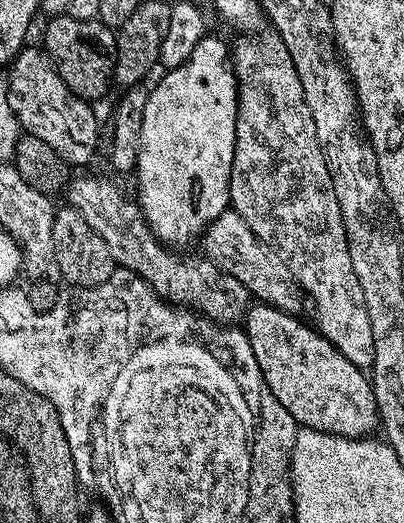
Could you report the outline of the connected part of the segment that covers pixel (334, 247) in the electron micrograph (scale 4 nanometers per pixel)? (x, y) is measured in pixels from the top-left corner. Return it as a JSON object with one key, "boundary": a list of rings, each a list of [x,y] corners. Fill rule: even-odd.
{"boundary":[[[273,31],[263,32],[261,35],[242,35],[238,37],[238,42],[232,45],[232,60],[234,63],[234,78],[238,80],[238,114],[236,115],[236,143],[234,144],[234,166],[232,167],[232,175],[230,176],[230,203],[233,212],[240,215],[240,219],[244,219],[244,223],[248,223],[248,227],[252,227],[252,231],[261,241],[270,249],[273,249],[279,261],[286,267],[286,272],[290,274],[295,286],[303,294],[310,296],[310,301],[314,304],[313,324],[324,339],[331,341],[340,351],[340,355],[344,355],[344,359],[348,359],[356,364],[363,371],[369,370],[374,363],[374,348],[372,347],[372,323],[368,323],[368,307],[364,307],[364,291],[360,291],[360,279],[356,279],[356,271],[352,271],[352,259],[348,255],[348,239],[344,231],[344,219],[340,215],[340,203],[336,203],[336,191],[332,187],[332,175],[328,175],[328,167],[324,163],[324,155],[320,151],[320,143],[316,139],[316,123],[312,123],[312,111],[308,111],[308,103],[304,103],[304,87],[300,87],[300,75],[296,75],[296,67],[292,63],[292,55],[288,55],[288,47],[284,47],[284,39],[278,33]]]}

